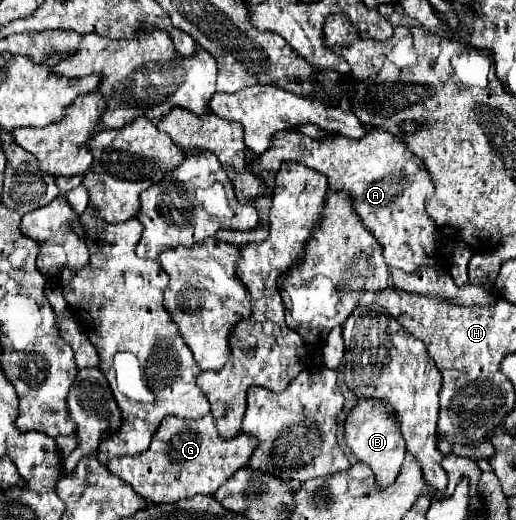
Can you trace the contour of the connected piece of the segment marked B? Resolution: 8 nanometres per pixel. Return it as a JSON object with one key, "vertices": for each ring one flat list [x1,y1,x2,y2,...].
{"vertices":[[377,399,359,401,359,405,347,415,345,439,355,457,359,461,369,463,381,487,387,487,397,479,407,451,405,451,405,441,401,437,401,429,397,429,397,417,393,417,393,409,389,409,387,401,377,401]]}

